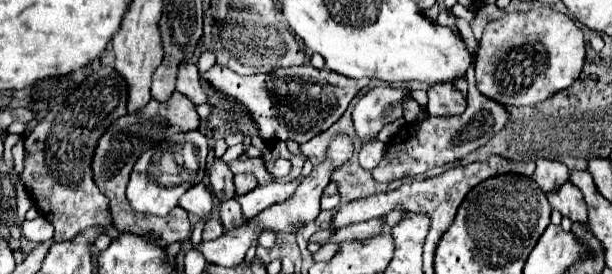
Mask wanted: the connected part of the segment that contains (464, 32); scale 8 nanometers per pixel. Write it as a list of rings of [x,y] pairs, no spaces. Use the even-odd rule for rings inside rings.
[[[456,18],[456,25],[467,45],[468,50],[474,55],[473,62],[465,76],[469,81],[469,103],[465,113],[457,117],[427,117],[421,123],[405,123],[399,133],[385,145],[385,153],[381,163],[373,169],[373,179],[377,183],[391,183],[397,179],[407,179],[415,175],[423,175],[427,169],[433,169],[437,165],[453,163],[467,153],[479,149],[487,143],[489,137],[499,133],[505,123],[509,121],[509,113],[495,101],[481,95],[475,87],[475,60],[478,53],[478,41],[474,38],[469,22],[462,18]]]

